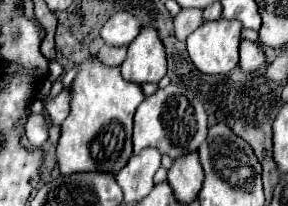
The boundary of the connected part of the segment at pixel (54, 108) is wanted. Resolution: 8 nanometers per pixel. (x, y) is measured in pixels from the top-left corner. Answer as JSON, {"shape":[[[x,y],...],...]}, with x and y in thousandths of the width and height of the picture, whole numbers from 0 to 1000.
{"shape":[[[222,422],[188,481],[160,490],[160,539],[188,607],[208,607],[229,578],[243,539],[243,451],[250,451],[250,422]]]}

